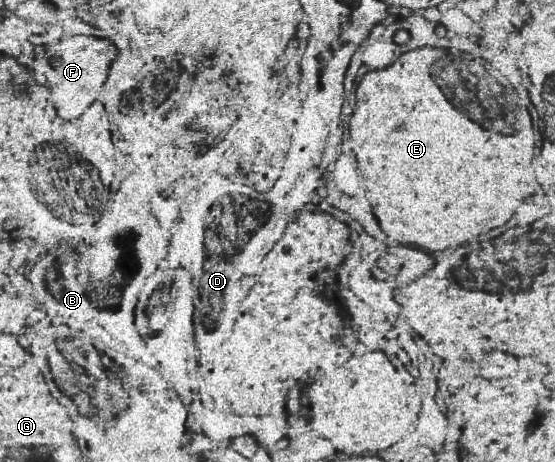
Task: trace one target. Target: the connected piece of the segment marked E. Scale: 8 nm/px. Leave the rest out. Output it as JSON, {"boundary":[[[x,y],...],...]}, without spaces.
{"boundary":[[[441,47],[441,49],[415,49],[403,55],[399,61],[395,61],[391,67],[381,71],[371,71],[361,85],[361,99],[357,103],[357,111],[351,117],[351,141],[353,141],[353,153],[359,161],[359,167],[363,171],[365,183],[367,183],[367,195],[373,203],[373,211],[377,215],[377,221],[385,235],[391,241],[397,241],[401,245],[419,247],[429,253],[447,253],[455,249],[457,245],[483,235],[485,231],[497,229],[507,225],[521,203],[525,203],[529,197],[535,195],[537,187],[537,173],[533,167],[533,155],[535,155],[535,131],[531,125],[531,119],[527,113],[519,111],[515,89],[511,89],[509,81],[503,77],[499,69],[495,69],[489,61],[479,59],[471,53],[453,49],[453,47]]]}

